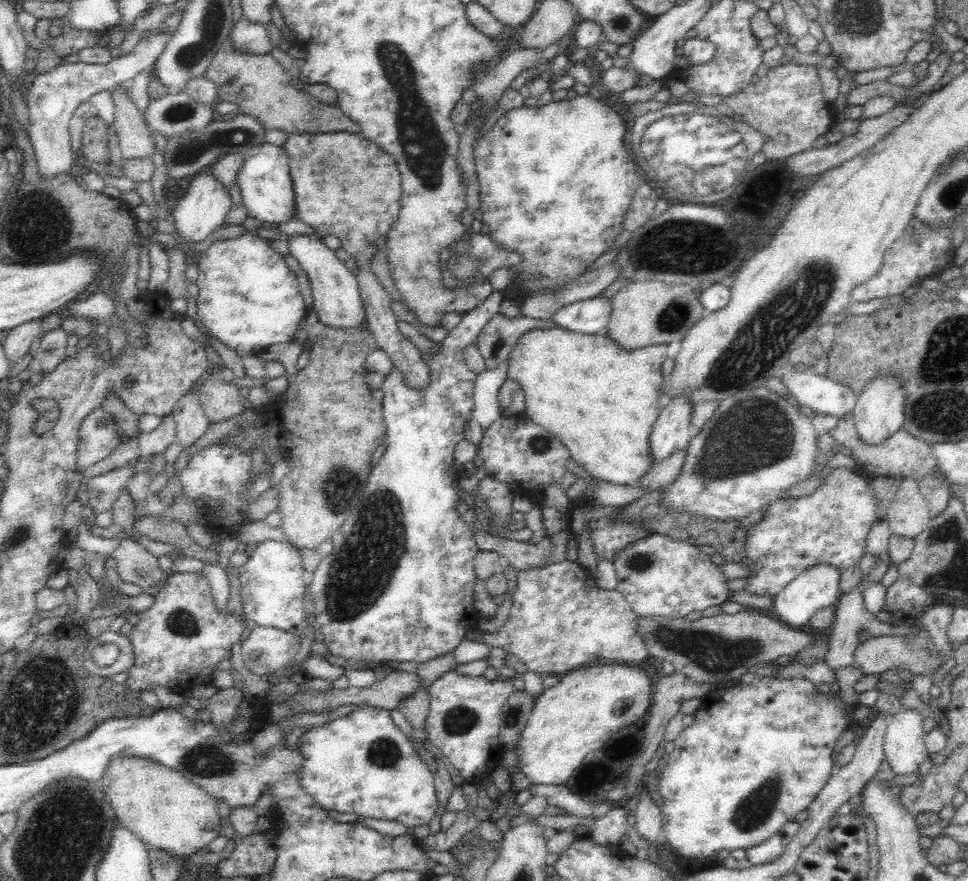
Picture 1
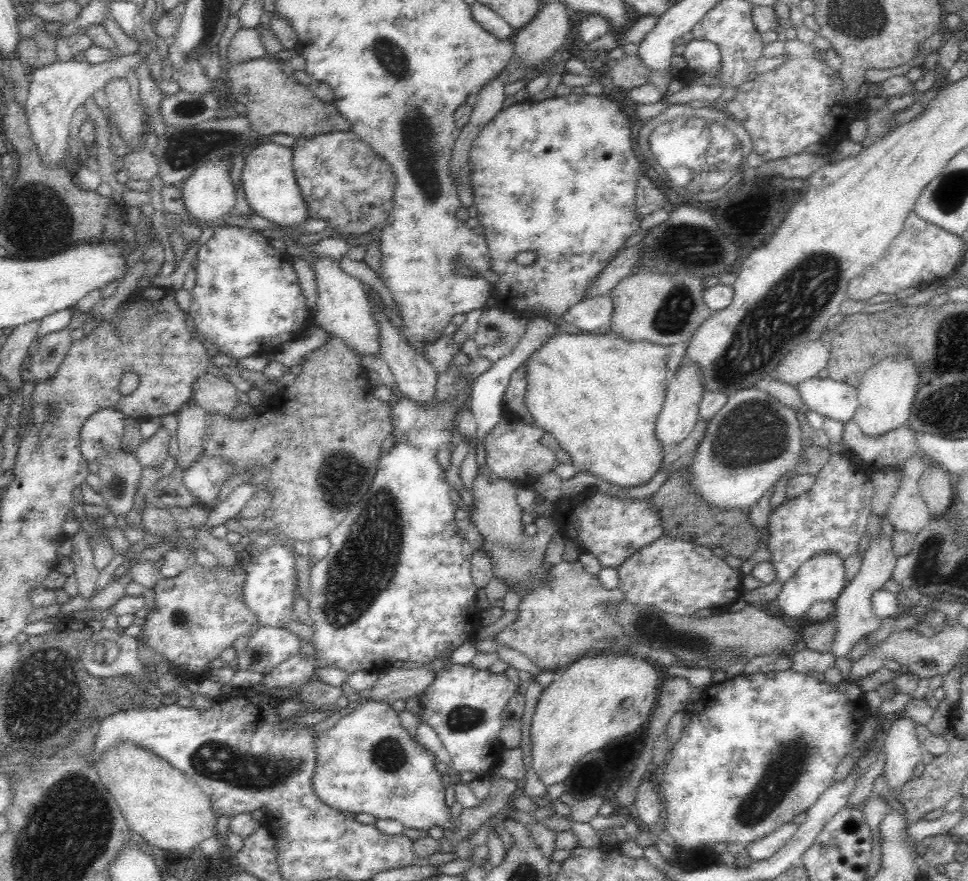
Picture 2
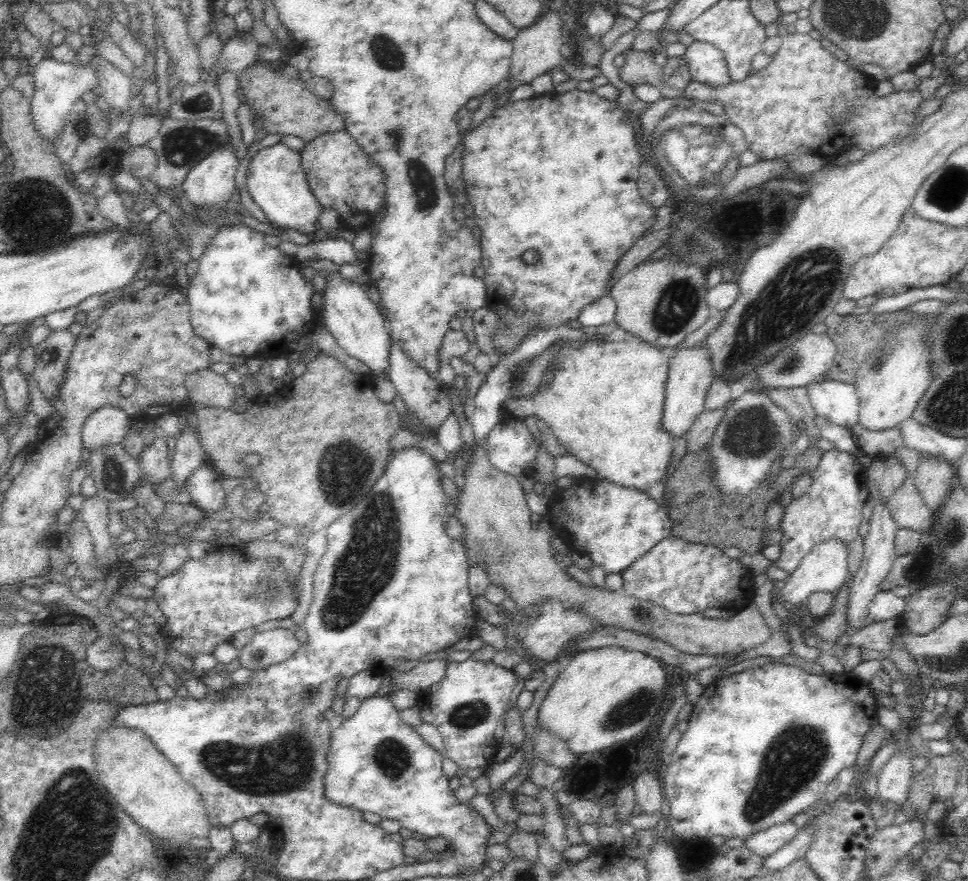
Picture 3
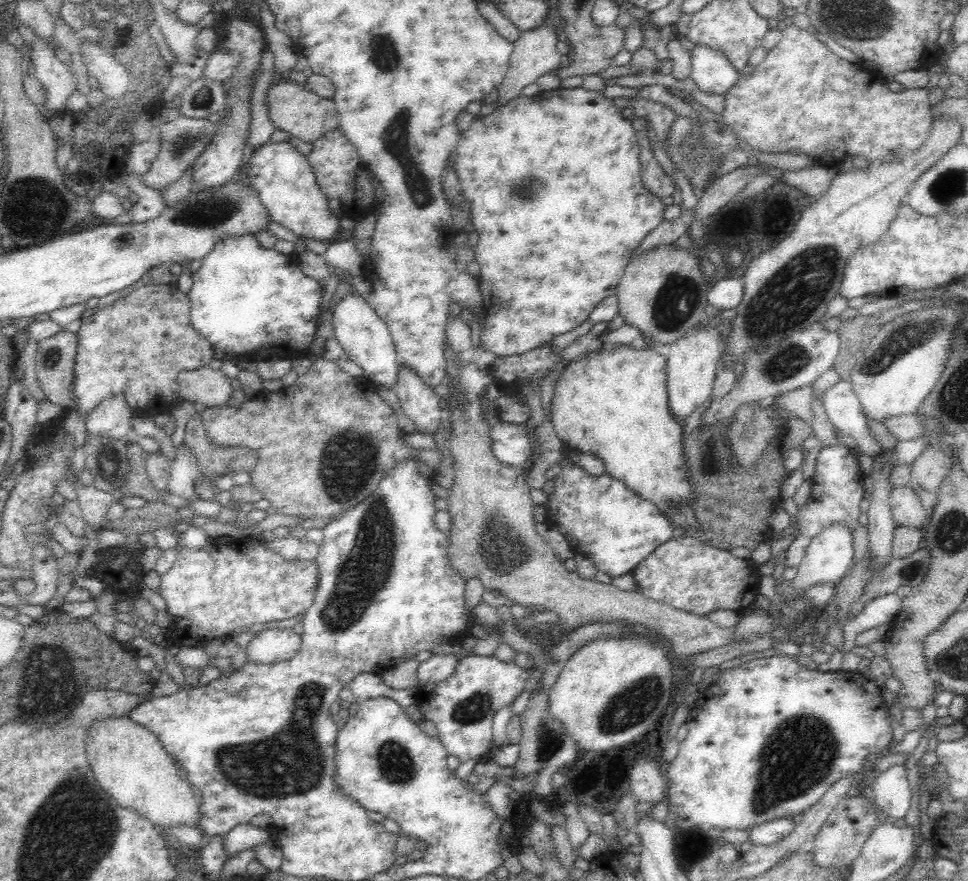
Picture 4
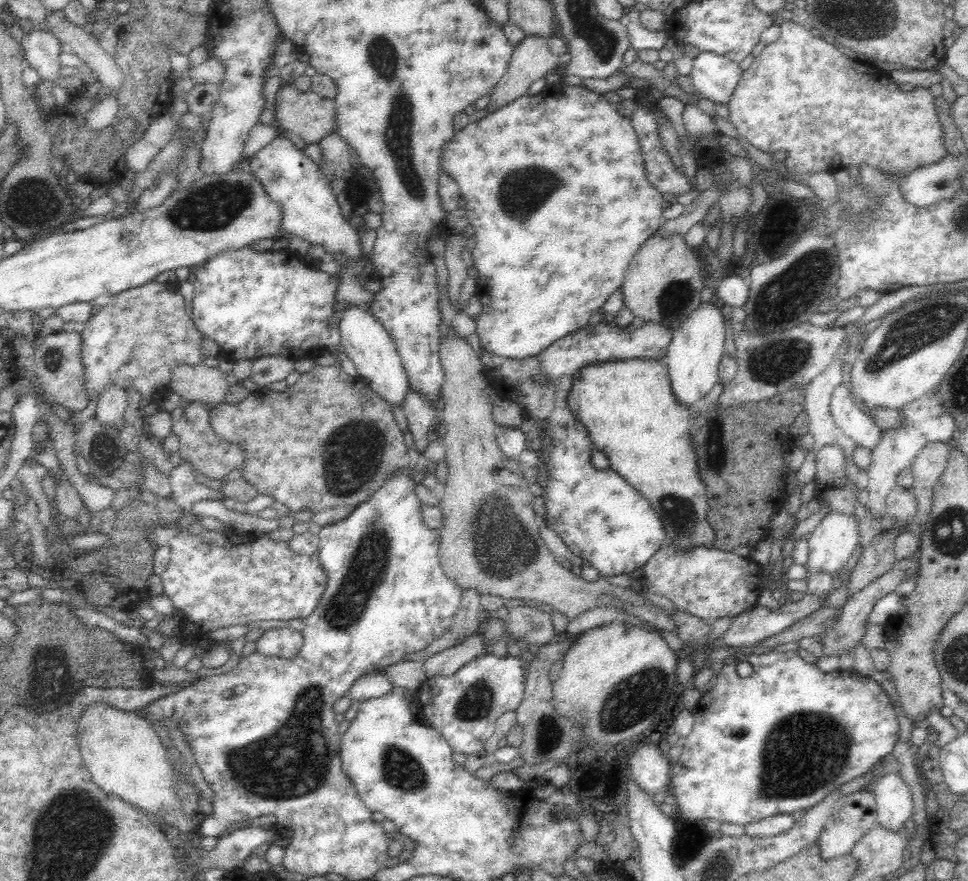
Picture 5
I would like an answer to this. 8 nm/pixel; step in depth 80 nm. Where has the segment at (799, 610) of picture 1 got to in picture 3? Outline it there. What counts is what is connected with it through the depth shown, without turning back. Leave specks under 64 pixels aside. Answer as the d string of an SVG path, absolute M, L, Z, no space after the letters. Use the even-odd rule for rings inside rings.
M830 539L816 545L796 567L796 570L785 578L785 585L778 595L779 600L793 611L806 605L808 597L814 593L834 593L850 578L848 572L848 549L842 541Z

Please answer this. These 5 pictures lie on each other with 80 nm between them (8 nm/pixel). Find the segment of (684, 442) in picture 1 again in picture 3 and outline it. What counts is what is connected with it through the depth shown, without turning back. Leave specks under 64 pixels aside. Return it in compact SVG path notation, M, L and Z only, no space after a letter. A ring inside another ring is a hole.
M698 346L676 352L671 350L669 362L665 404L660 428L664 433L670 433L672 438L677 440L688 432L689 428L696 422L698 414L704 411L706 394L715 379L709 362L709 353Z

